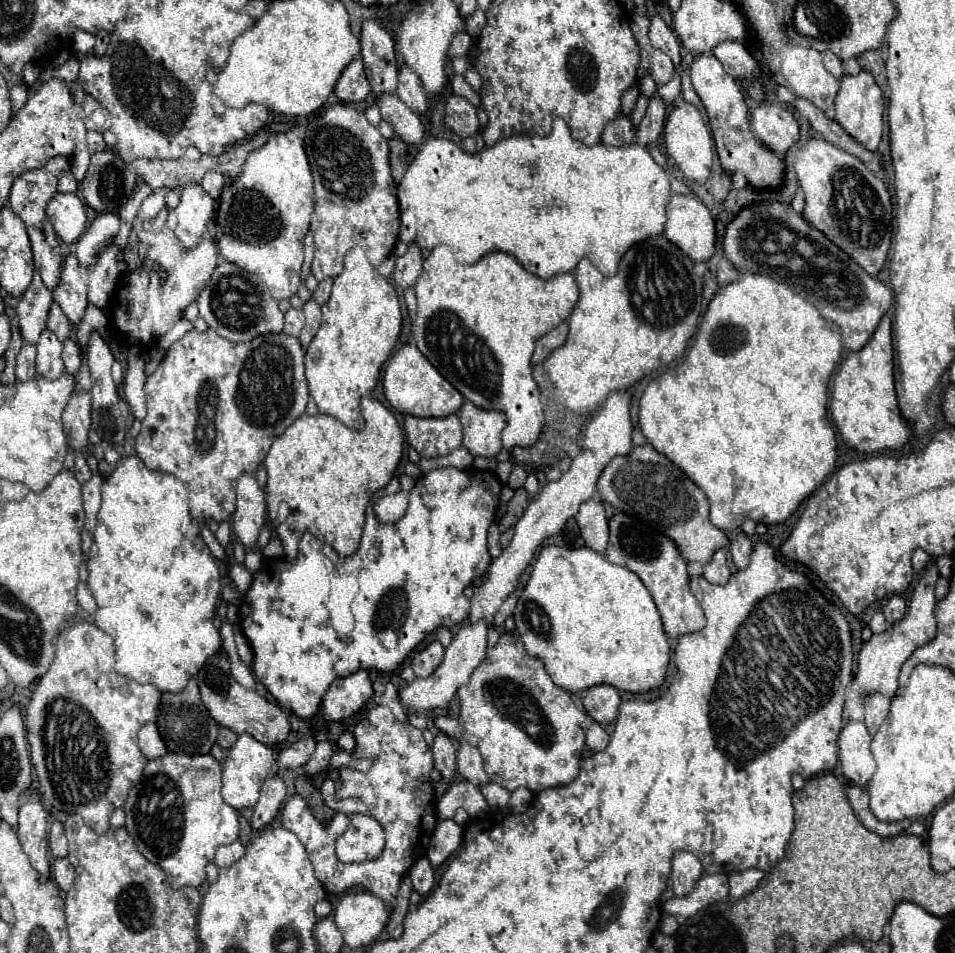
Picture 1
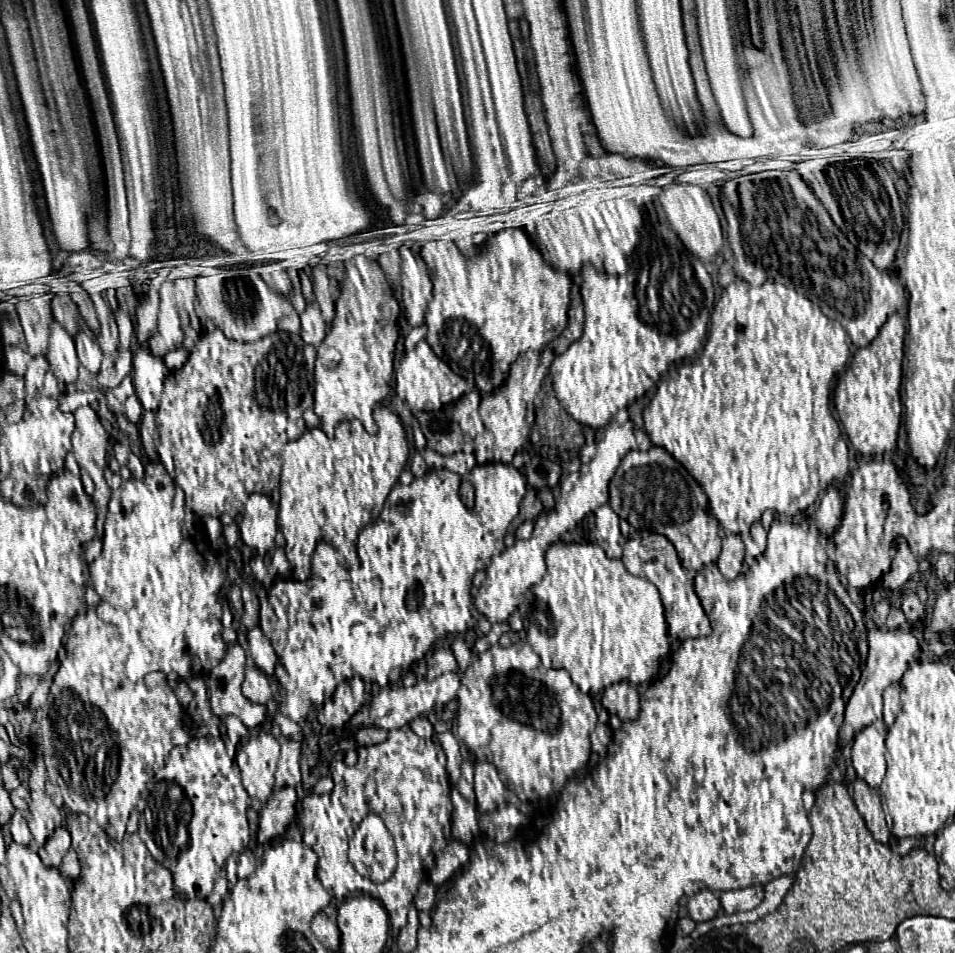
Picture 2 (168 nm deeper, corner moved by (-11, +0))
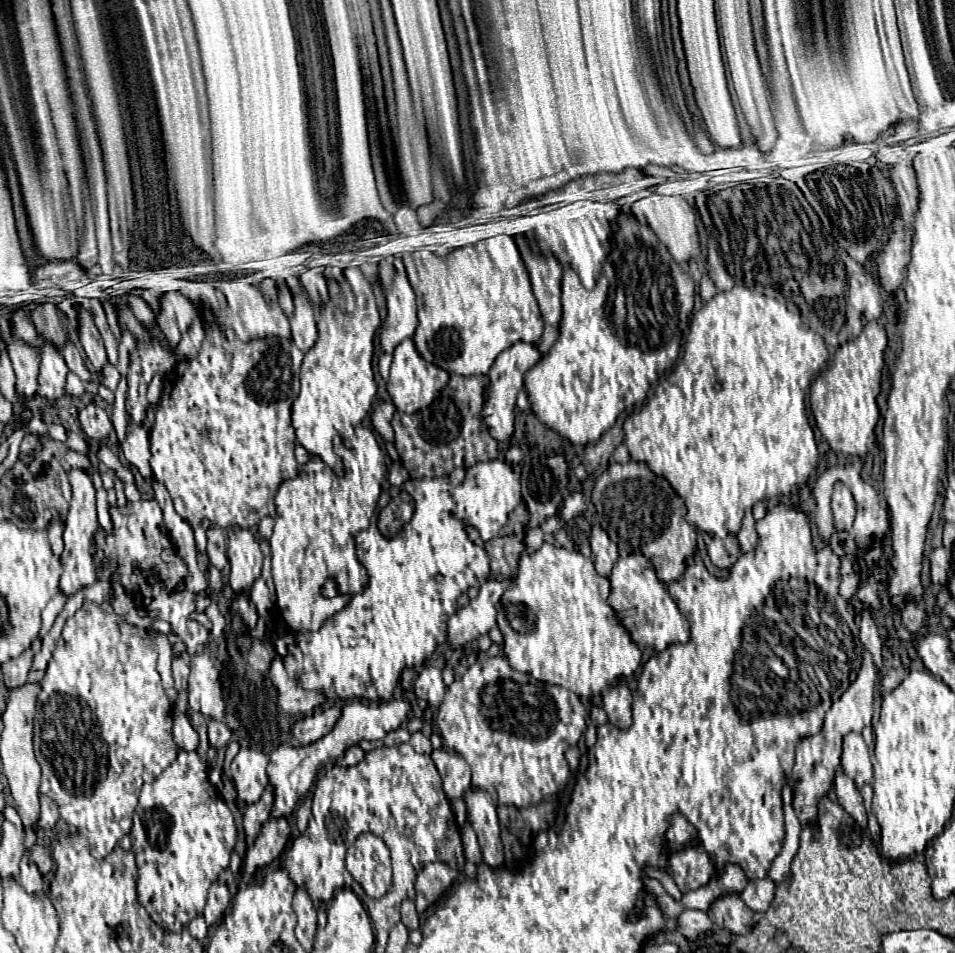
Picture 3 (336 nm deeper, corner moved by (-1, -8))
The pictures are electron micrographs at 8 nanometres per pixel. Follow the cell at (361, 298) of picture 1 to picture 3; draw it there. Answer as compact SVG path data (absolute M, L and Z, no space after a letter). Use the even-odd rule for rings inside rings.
M339 285L331 289L331 301L323 305L317 323L319 337L303 357L301 363L301 391L291 407L291 427L295 429L295 445L307 449L309 455L321 457L339 477L345 473L341 457L333 451L333 439L341 437L343 445L351 449L353 429L369 413L377 393L373 377L373 335L381 323L373 293L367 285L365 301L345 299Z

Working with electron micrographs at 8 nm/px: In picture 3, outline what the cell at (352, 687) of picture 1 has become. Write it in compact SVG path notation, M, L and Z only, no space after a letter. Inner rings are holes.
M329 707L327 711L319 711L311 717L305 717L305 719L299 719L295 725L293 725L293 737L299 741L297 745L309 745L321 737L325 737L333 725L337 723L341 711L339 707Z

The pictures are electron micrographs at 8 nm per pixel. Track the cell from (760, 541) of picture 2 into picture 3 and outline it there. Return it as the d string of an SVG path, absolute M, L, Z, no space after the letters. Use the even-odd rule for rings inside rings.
M751 509L743 517L743 527L737 533L737 539L739 539L739 545L741 545L741 553L747 553L757 545L757 531L755 531L755 519L751 515Z

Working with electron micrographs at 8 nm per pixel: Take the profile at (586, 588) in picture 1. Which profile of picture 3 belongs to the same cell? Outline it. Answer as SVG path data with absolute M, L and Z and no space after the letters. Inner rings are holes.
M543 543L537 551L519 559L513 581L515 585L509 587L501 599L505 605L515 605L519 613L497 613L497 627L505 639L503 653L513 669L529 673L543 683L561 685L579 697L593 697L617 679L631 677L641 665L639 647L629 637L627 629L617 623L613 609L607 605L609 579L599 577L593 561L583 557L579 551L567 551L563 547Z

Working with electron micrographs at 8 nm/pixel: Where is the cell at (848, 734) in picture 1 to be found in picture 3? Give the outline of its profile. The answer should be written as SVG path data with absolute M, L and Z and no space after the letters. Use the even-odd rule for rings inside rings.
M847 733L843 737L843 755L841 755L841 767L847 777L851 777L861 789L865 783L873 779L873 767L871 767L871 755L869 749L861 737L861 733Z

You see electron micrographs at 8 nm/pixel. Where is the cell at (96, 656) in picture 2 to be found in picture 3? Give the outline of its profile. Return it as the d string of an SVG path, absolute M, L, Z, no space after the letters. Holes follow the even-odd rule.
M85 601L81 609L67 619L51 665L47 665L41 681L33 735L35 757L43 771L39 793L49 795L57 803L65 823L89 839L91 853L97 859L109 855L119 839L131 831L131 815L137 807L143 780L152 783L164 768L147 763L143 775L145 743L159 735L161 741L167 741L165 735L171 735L173 729L171 701L163 691L155 663L157 651L143 629L123 622L115 613L105 613L97 603Z

